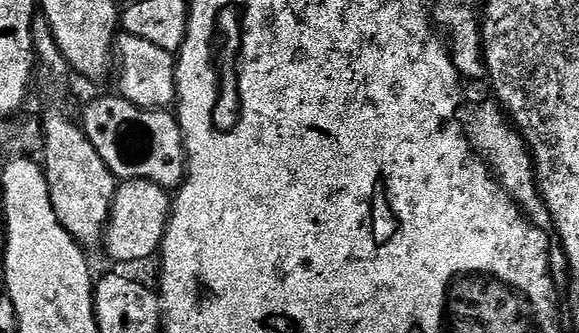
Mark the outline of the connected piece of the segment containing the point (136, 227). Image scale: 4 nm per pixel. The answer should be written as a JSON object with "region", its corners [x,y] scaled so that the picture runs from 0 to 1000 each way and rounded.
{"region":[[[211,541],[188,607],[188,661],[178,688],[181,757],[202,793],[269,772],[292,664],[295,589],[264,541]]]}

